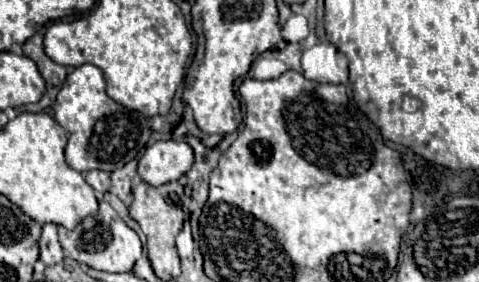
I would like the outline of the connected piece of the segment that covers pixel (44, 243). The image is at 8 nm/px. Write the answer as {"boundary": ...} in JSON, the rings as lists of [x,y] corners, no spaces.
{"boundary":[[[45,224],[43,234],[39,240],[39,260],[45,266],[55,266],[63,262],[63,250],[57,240],[57,226],[55,224]]]}

